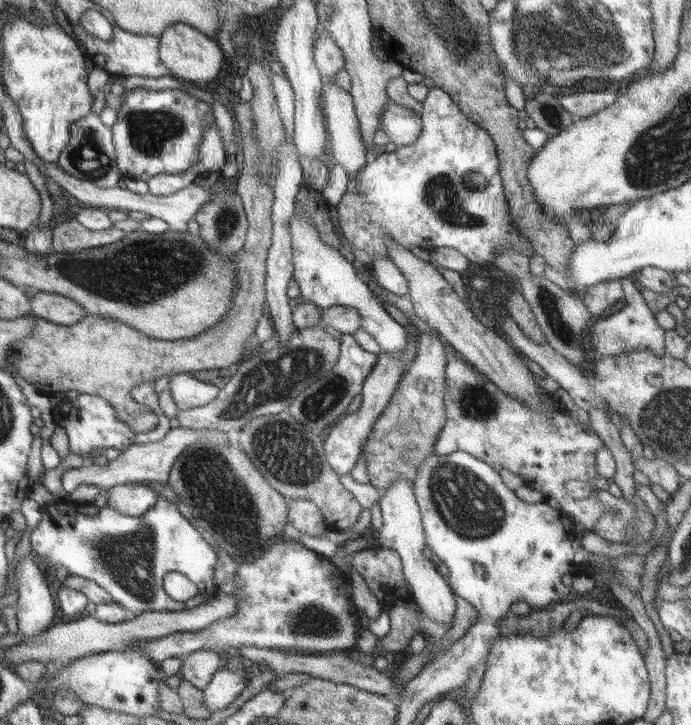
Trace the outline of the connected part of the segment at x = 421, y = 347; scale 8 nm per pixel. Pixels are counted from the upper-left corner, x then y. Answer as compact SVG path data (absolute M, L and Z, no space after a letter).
M431 330L431 334L419 334L417 354L407 364L407 370L403 372L403 378L399 380L399 386L393 392L389 404L373 422L369 438L365 440L359 454L359 458L365 462L369 484L379 494L389 490L397 480L413 484L419 466L429 454L433 454L433 444L447 420L443 402L445 364L445 348L437 332Z

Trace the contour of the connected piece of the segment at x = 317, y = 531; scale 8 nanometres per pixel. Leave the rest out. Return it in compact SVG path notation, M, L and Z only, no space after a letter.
M291 500L289 502L289 524L307 536L323 536L329 530L321 510L309 500Z

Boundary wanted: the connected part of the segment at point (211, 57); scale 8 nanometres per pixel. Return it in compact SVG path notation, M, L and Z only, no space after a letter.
M173 24L159 36L159 40L161 40L159 56L161 56L161 62L169 68L171 78L183 80L183 82L195 82L199 86L217 76L223 60L223 54L219 50L221 46L215 44L211 38L207 38L203 32L197 32L189 24Z

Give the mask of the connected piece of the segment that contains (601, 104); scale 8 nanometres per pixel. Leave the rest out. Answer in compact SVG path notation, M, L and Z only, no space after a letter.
M601 90L601 92L575 92L567 96L559 96L559 104L573 114L575 118L587 118L597 114L599 110L611 106L615 102L617 94L611 90Z

